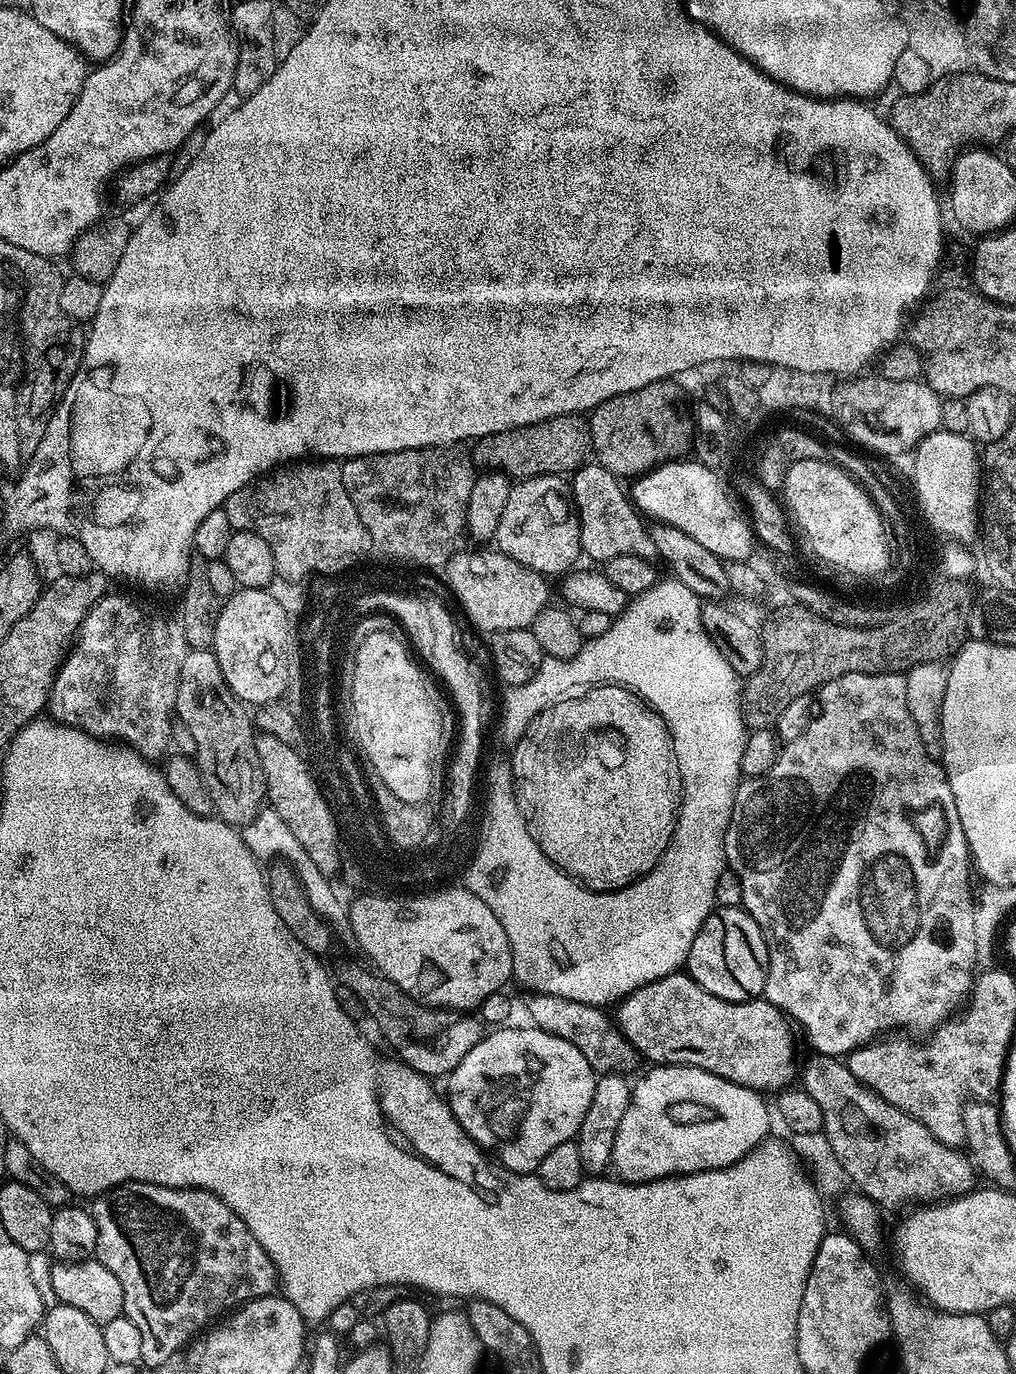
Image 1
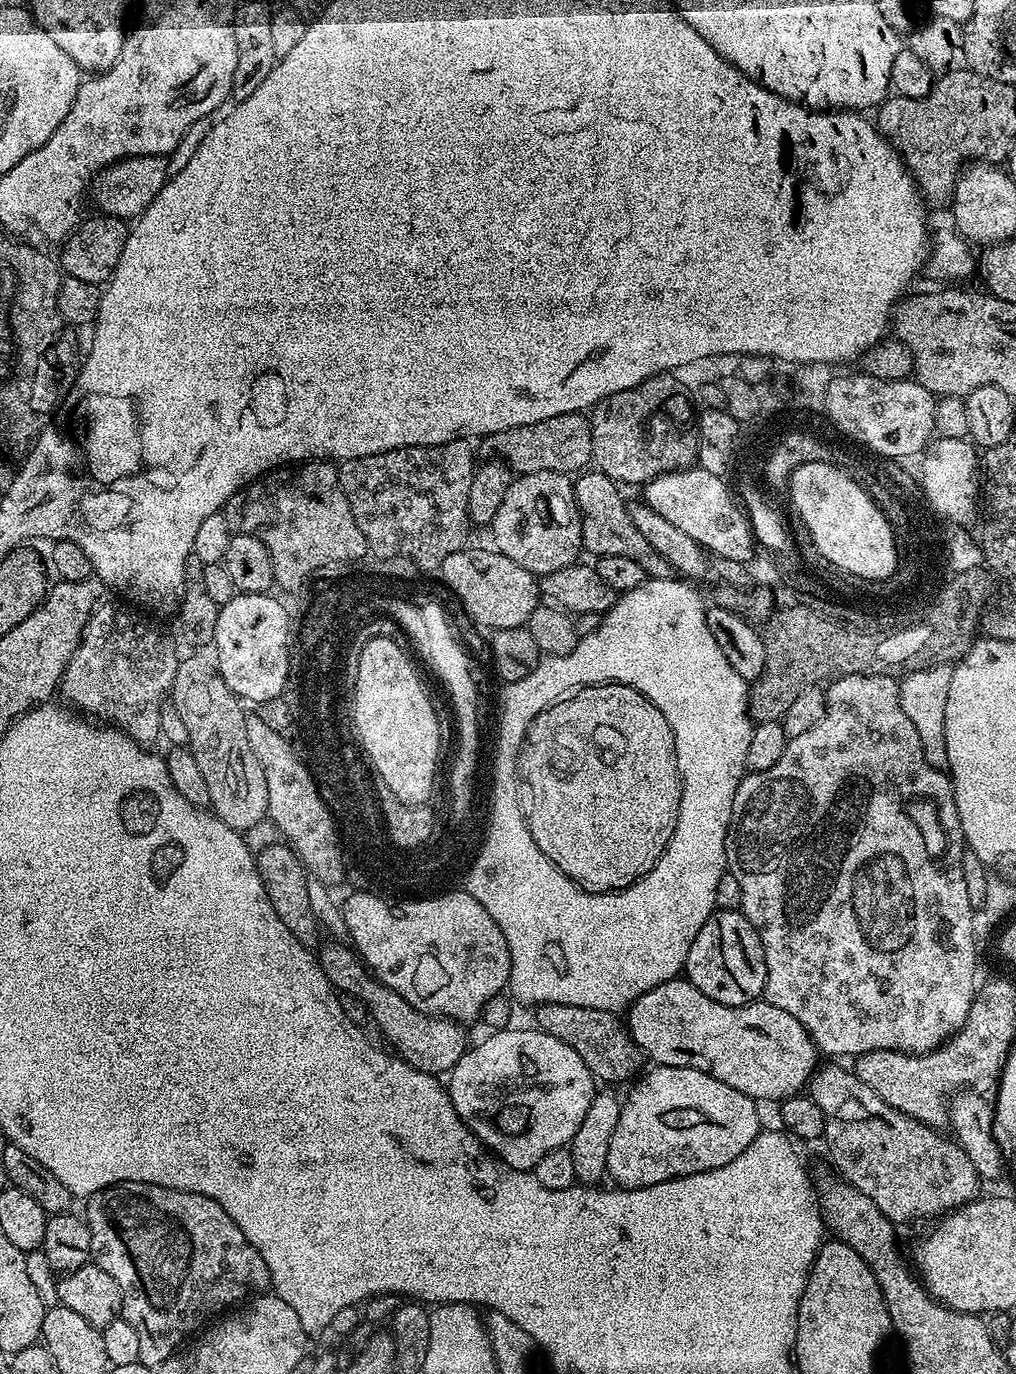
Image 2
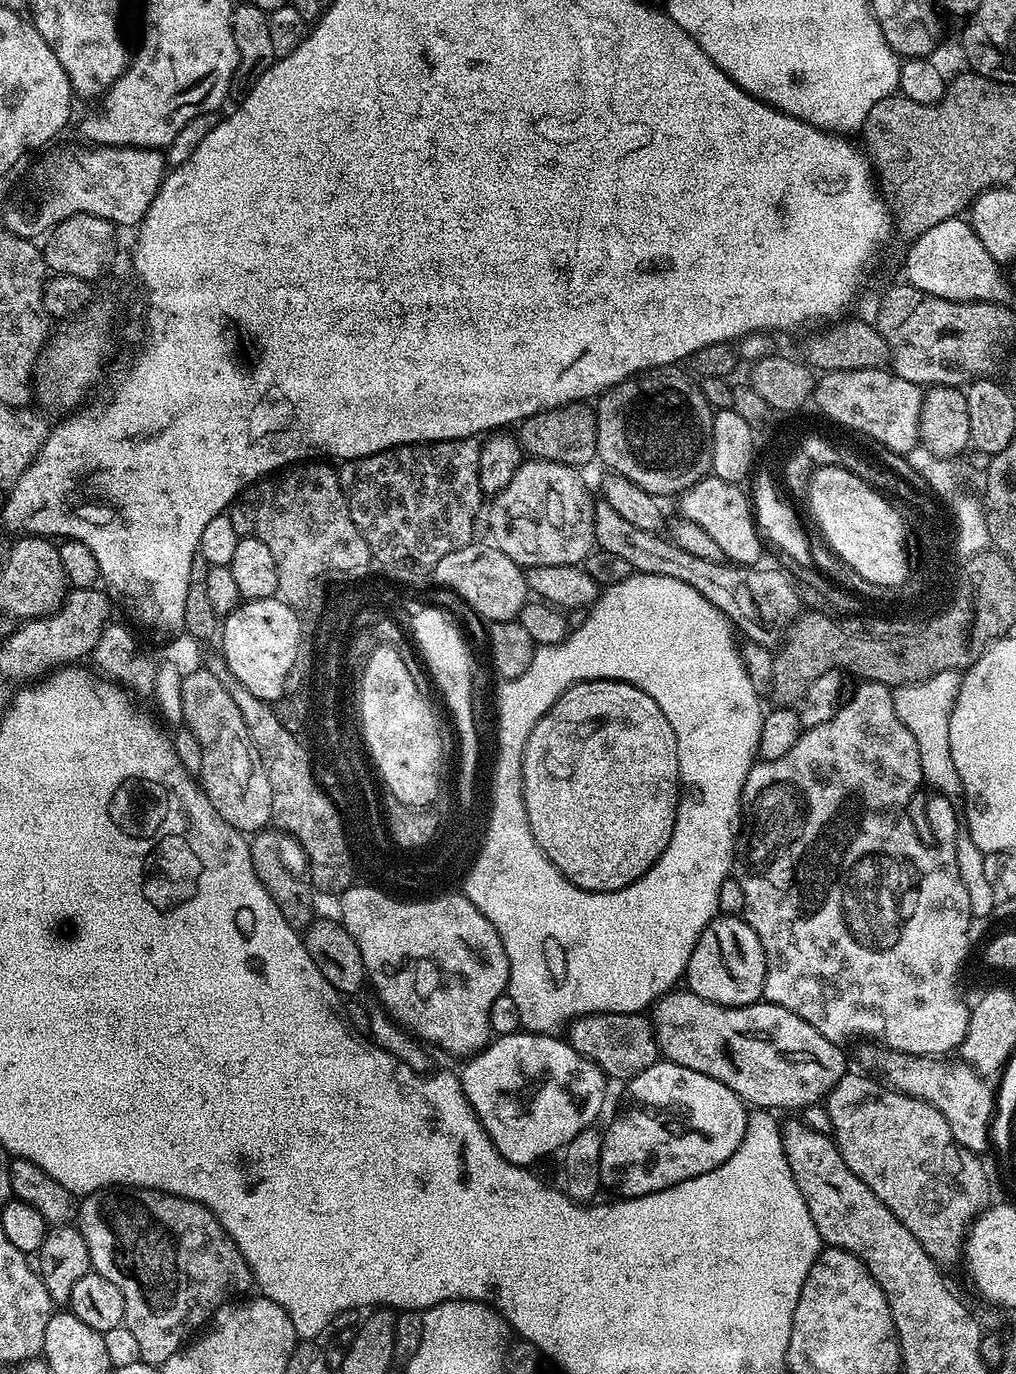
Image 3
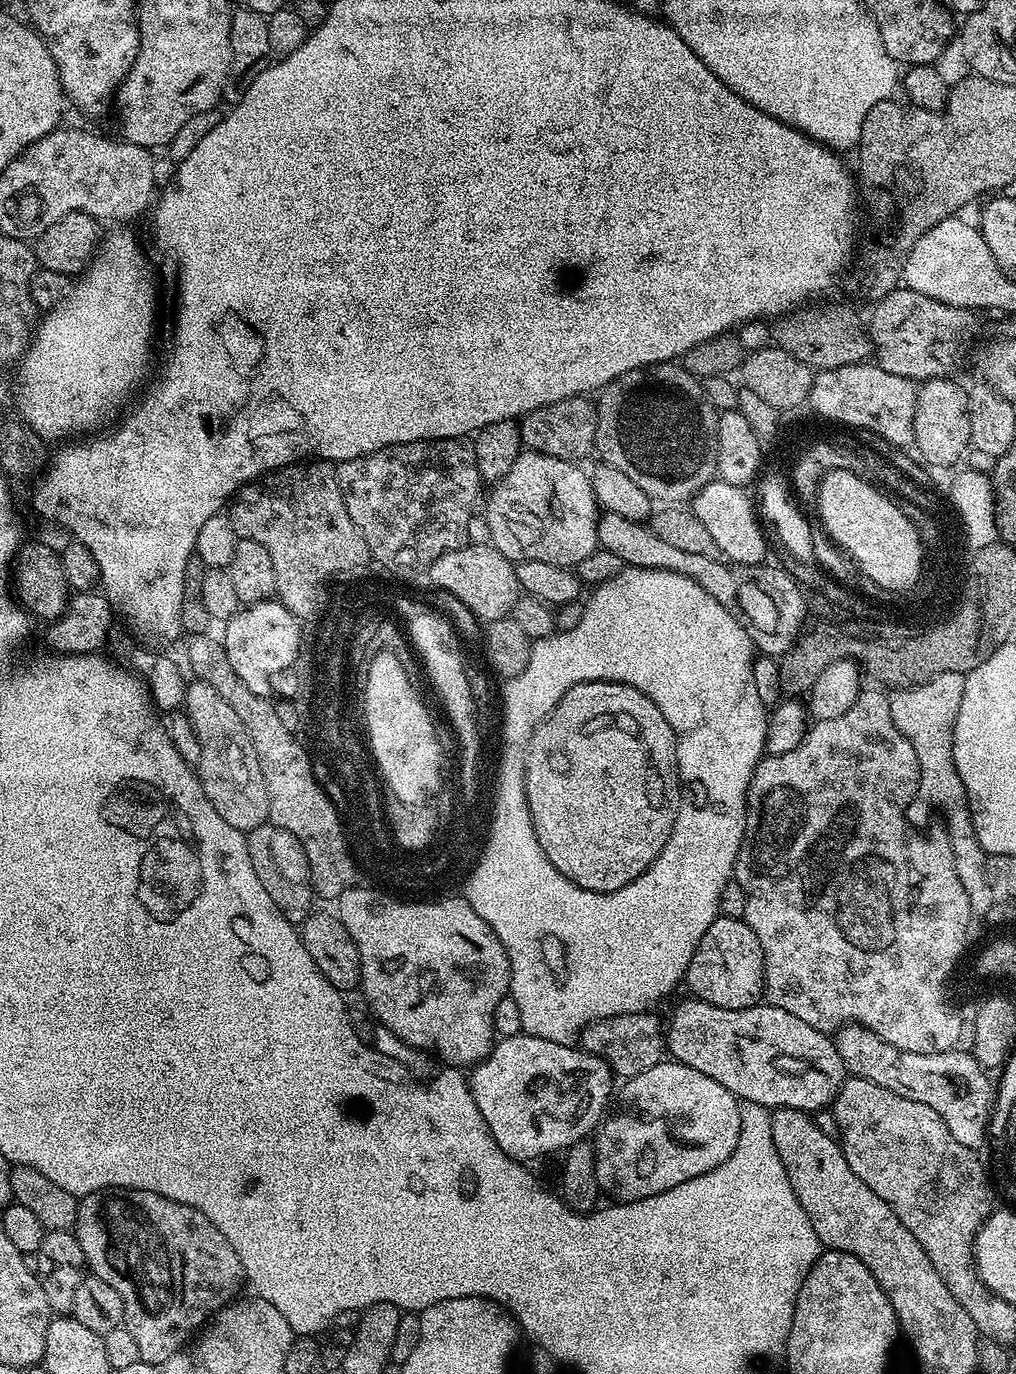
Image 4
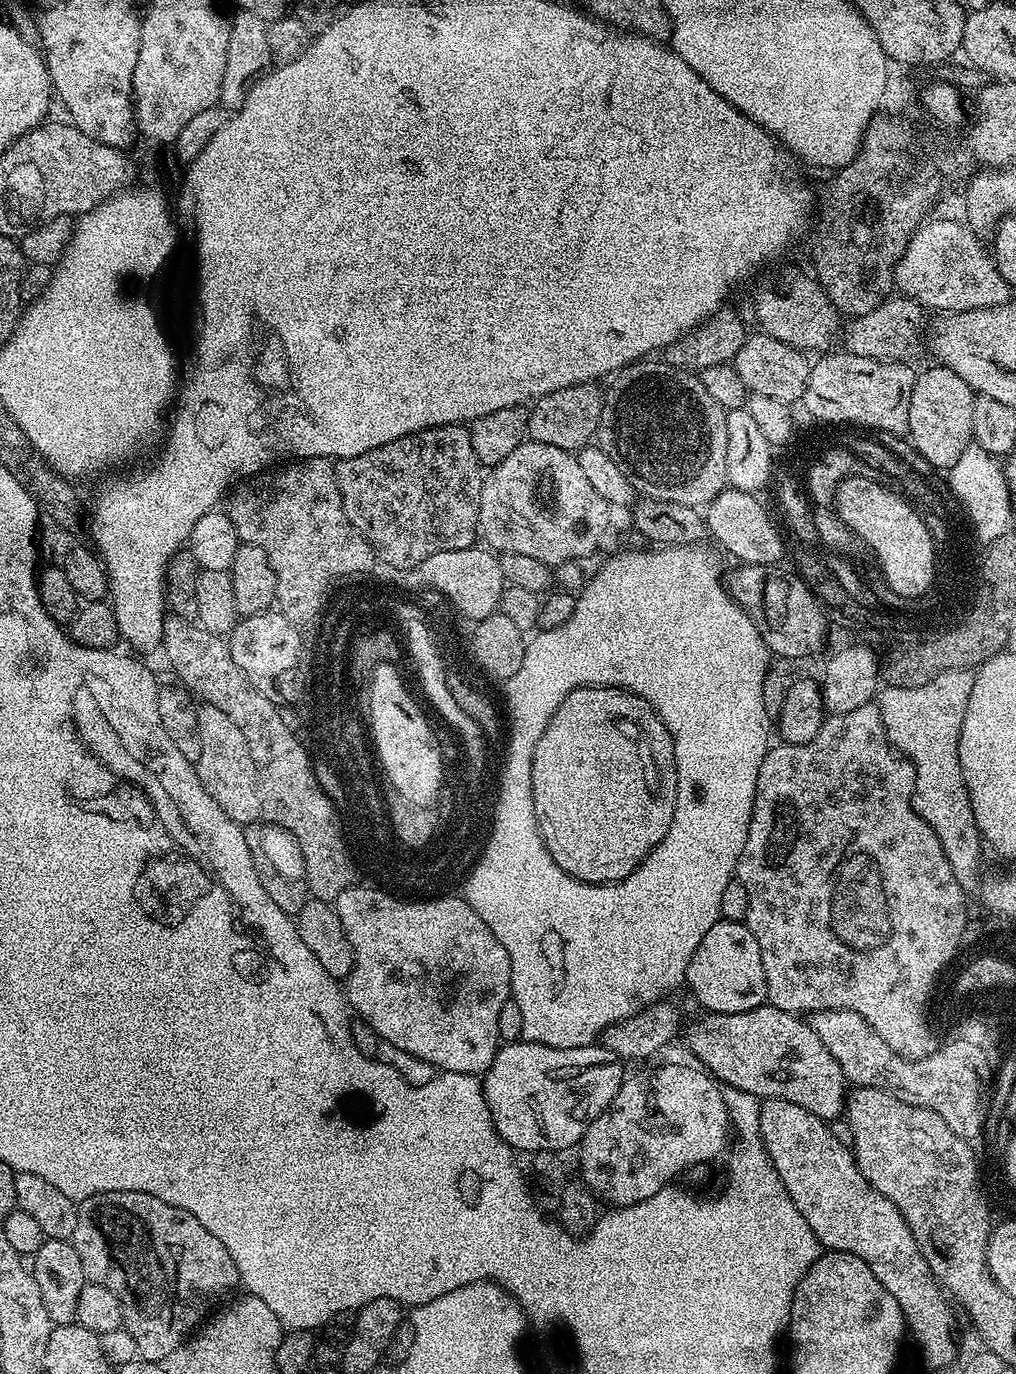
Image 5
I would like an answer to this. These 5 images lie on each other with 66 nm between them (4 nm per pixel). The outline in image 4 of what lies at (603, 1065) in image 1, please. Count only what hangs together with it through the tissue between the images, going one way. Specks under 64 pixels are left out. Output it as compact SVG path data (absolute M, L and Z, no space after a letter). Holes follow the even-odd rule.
M655 1011L618 1014L596 1020L580 1031L578 1044L591 1056L602 1058L620 1078L631 1078L650 1070L650 1066L661 1063L666 1056L666 1028L655 1016Z

